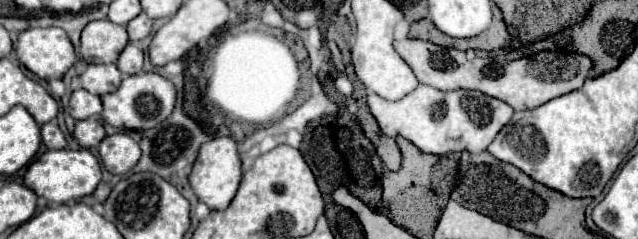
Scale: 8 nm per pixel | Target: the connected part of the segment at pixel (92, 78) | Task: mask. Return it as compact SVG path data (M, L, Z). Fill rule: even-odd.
M88 65L78 79L86 91L102 97L106 93L114 93L114 89L122 83L122 77L124 75L116 65Z

